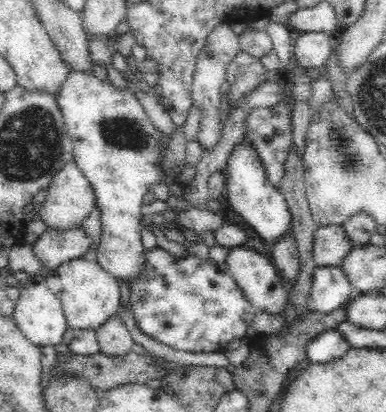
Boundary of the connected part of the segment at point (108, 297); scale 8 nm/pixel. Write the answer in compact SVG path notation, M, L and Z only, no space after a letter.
M89 256L63 262L57 274L62 287L58 296L63 305L67 326L73 329L97 330L119 308L121 294L118 281Z

